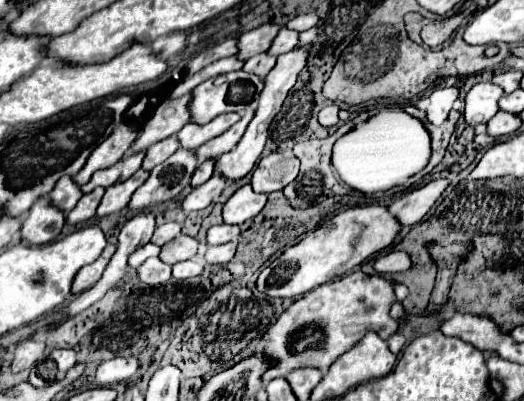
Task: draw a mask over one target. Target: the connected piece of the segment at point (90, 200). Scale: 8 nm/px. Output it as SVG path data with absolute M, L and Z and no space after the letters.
M95 188L91 194L85 194L77 206L67 214L67 222L69 224L81 224L81 222L89 222L91 218L95 218L95 210L101 204L101 198L105 194L105 188Z

